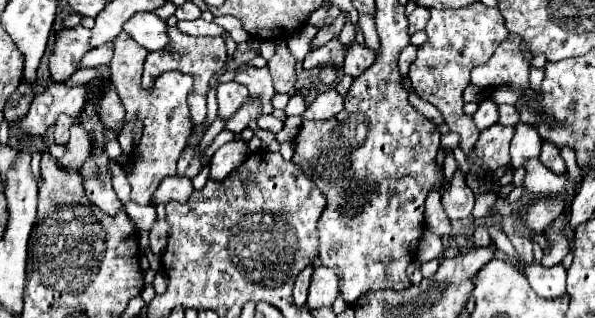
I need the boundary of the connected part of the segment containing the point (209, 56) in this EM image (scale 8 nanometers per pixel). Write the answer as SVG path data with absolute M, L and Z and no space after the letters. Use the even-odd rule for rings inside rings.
M170 28L170 48L164 48L162 52L150 52L146 56L146 64L144 64L144 82L146 86L150 86L150 80L154 80L154 76L160 76L162 72L168 70L178 70L178 72L186 72L194 76L194 88L188 96L188 106L190 106L190 116L194 120L194 124L202 124L206 118L206 92L210 86L210 78L222 70L226 62L226 42L220 36L188 36L184 32L180 32L178 28Z

